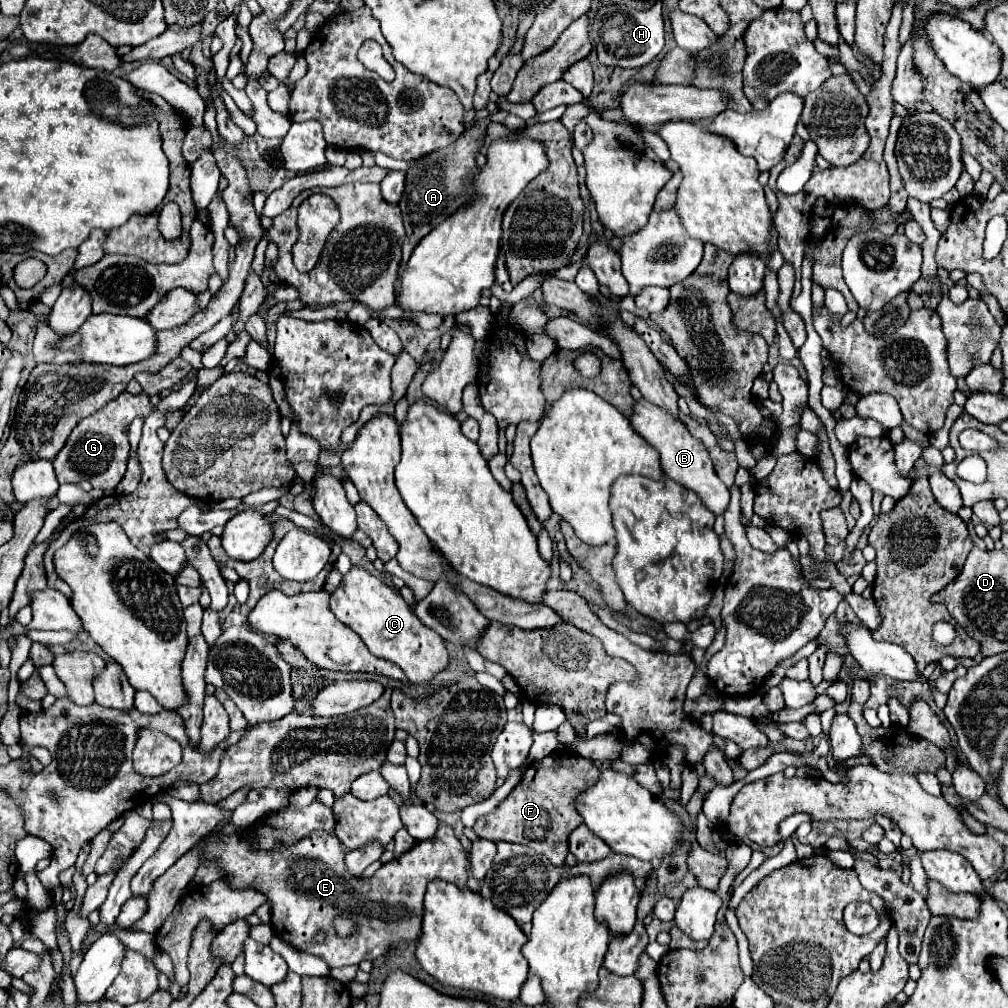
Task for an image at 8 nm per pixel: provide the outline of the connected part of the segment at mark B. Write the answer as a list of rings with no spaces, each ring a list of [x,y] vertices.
[[[645,399],[635,403],[635,415],[631,415],[631,425],[633,429],[645,437],[661,455],[661,467],[663,473],[677,481],[679,485],[683,485],[685,489],[697,493],[697,497],[701,499],[701,503],[713,513],[713,515],[723,515],[727,505],[729,505],[729,489],[725,487],[725,483],[717,477],[709,451],[695,439],[691,437],[691,433],[687,431],[687,425],[683,421],[671,419],[671,415],[667,415],[663,409],[655,407],[653,403],[647,403]]]

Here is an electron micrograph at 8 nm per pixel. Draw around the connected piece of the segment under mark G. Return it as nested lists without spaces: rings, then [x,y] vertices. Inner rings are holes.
[[[123,391],[123,395],[119,395],[119,399],[113,399],[111,403],[107,403],[107,407],[103,407],[103,411],[97,411],[95,415],[81,419],[81,423],[79,423],[79,427],[75,427],[71,439],[67,439],[67,447],[63,447],[63,451],[53,461],[59,483],[79,483],[79,481],[87,479],[95,489],[113,491],[127,471],[129,439],[123,429],[137,415],[147,417],[149,413],[153,413],[153,405],[149,403],[149,395],[145,391],[141,391],[139,395],[131,395],[129,391]]]

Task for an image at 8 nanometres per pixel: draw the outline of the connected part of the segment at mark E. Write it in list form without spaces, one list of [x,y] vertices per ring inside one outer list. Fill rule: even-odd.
[[[447,823],[439,825],[439,835],[431,843],[415,843],[407,853],[395,857],[393,861],[385,863],[379,871],[375,871],[373,877],[363,879],[363,877],[353,877],[347,867],[345,867],[345,847],[341,845],[339,837],[329,831],[313,831],[305,839],[293,843],[293,845],[283,845],[277,843],[275,849],[271,851],[261,851],[253,847],[253,835],[247,829],[239,829],[231,835],[225,835],[223,831],[215,831],[211,835],[203,837],[203,851],[201,851],[201,865],[207,861],[215,861],[217,867],[221,869],[221,879],[231,881],[233,887],[247,887],[255,889],[267,895],[269,905],[271,905],[271,927],[273,933],[295,947],[297,951],[311,953],[321,957],[331,969],[335,967],[345,967],[345,965],[359,965],[363,959],[377,959],[383,953],[387,953],[395,943],[401,941],[417,941],[421,933],[421,921],[423,921],[423,897],[427,883],[435,879],[451,881],[459,885],[461,889],[467,889],[467,865],[469,865],[469,855],[455,837],[453,829]],[[337,917],[347,917],[357,925],[355,935],[349,937],[339,937],[335,933],[333,921]],[[317,931],[325,931],[327,939],[321,945],[313,945],[313,937]]]

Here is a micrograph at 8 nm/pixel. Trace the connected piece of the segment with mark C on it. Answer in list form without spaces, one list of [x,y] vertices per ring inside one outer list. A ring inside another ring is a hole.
[[[351,567],[339,589],[331,593],[331,611],[363,639],[373,655],[399,665],[407,679],[415,685],[429,685],[439,671],[449,667],[449,653],[439,635],[419,623],[397,589],[387,587],[381,579],[361,567]]]

